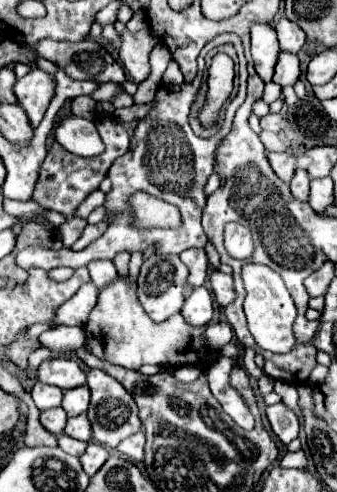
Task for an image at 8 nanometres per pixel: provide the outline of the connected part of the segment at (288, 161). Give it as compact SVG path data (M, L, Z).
M269 152L269 162L275 170L275 174L283 180L283 182L289 182L293 178L293 172L295 172L295 158L291 154L285 154L285 152Z

